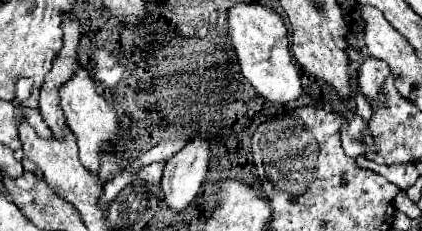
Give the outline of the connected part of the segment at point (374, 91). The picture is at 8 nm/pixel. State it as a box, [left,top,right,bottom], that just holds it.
[359,58,389,104]

